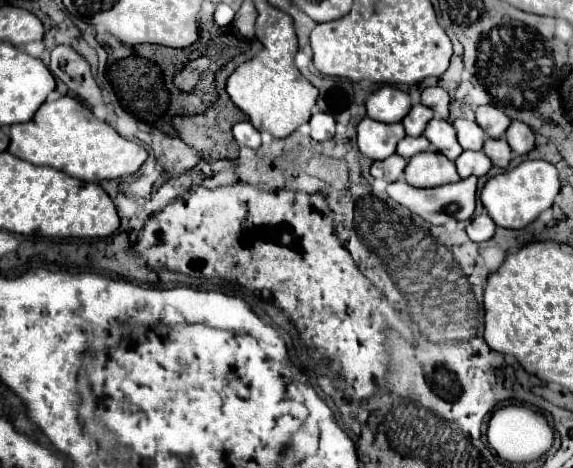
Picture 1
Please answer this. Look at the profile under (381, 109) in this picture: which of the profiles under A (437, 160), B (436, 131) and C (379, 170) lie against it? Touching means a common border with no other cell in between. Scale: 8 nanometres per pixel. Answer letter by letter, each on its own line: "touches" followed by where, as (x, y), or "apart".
A: apart
B: apart
C: apart

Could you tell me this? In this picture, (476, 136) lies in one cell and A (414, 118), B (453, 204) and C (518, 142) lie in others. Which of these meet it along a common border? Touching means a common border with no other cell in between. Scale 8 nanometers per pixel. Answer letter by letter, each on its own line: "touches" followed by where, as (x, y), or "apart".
A: apart
B: apart
C: apart

